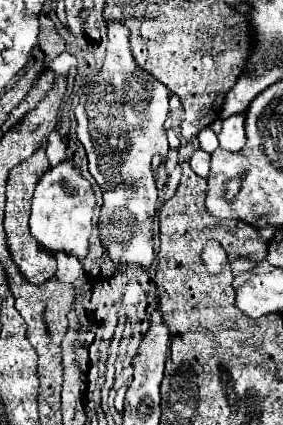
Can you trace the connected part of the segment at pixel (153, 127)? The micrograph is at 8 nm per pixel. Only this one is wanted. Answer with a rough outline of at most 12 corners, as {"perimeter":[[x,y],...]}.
{"perimeter":[[107,22],[77,140],[95,180],[141,180],[167,150],[169,90],[137,66],[129,28]]}

